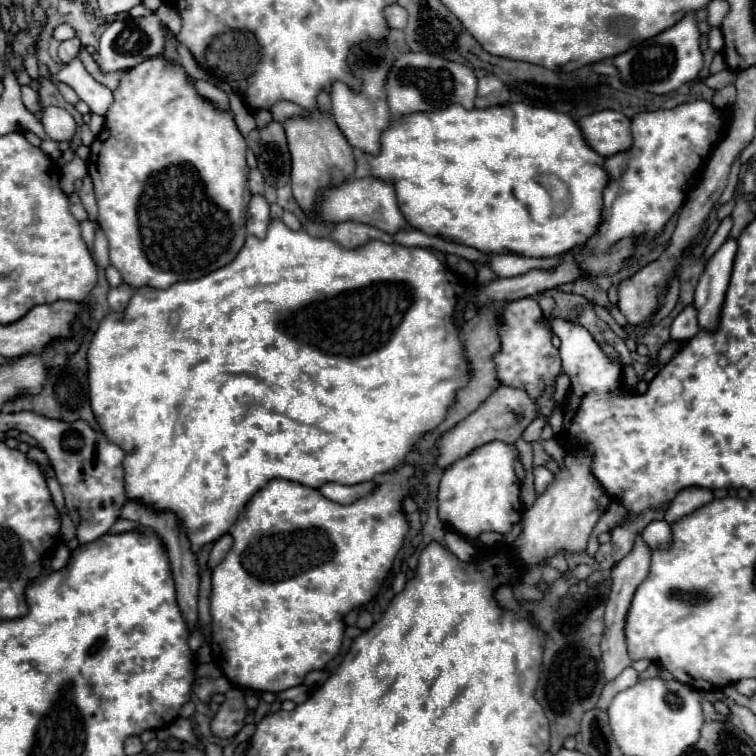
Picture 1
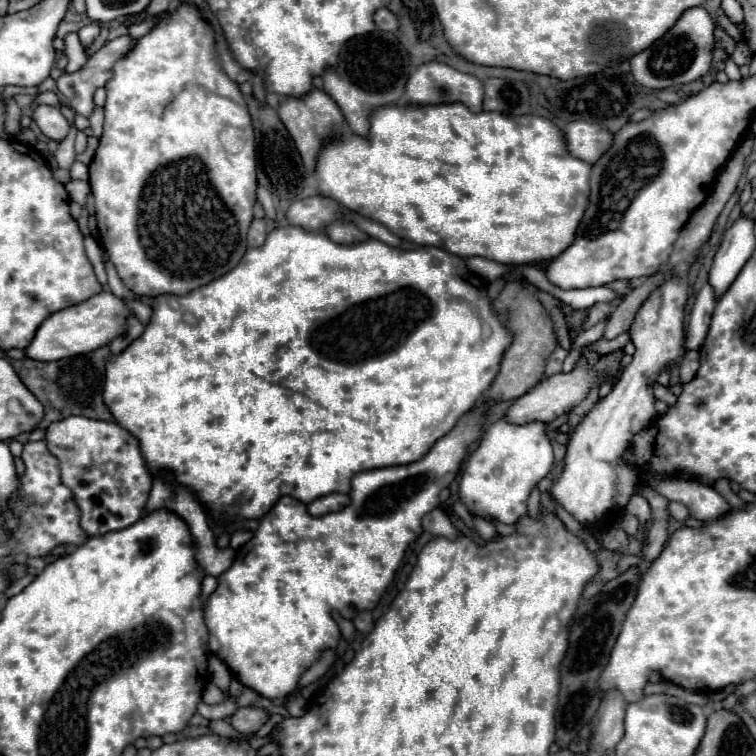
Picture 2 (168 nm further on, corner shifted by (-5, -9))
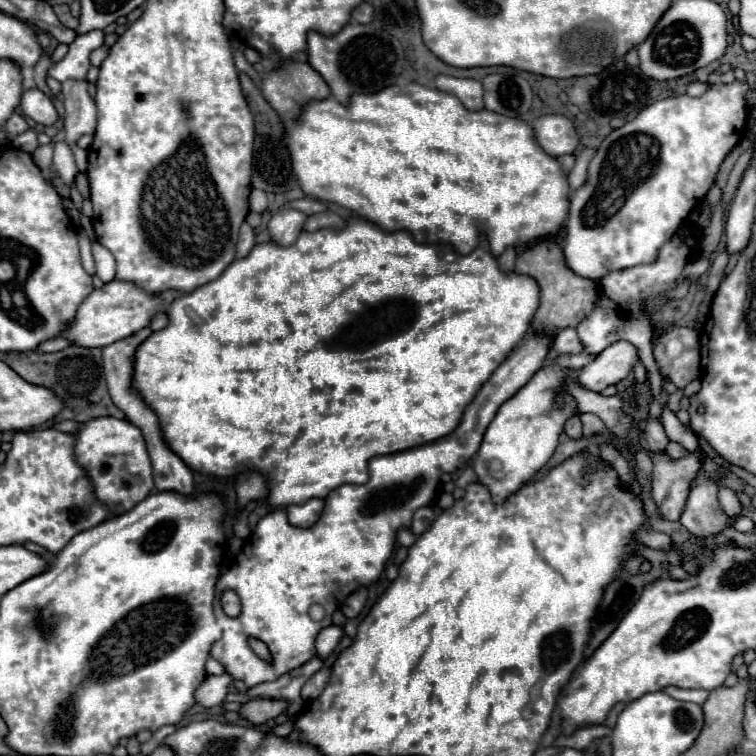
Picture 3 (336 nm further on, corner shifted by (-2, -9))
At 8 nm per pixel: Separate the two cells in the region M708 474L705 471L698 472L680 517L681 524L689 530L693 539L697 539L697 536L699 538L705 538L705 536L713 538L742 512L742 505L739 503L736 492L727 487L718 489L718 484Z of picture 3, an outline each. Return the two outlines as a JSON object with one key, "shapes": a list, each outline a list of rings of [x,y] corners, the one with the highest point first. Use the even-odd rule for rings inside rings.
{"shapes":[[[[705,471],[698,472],[696,481],[690,488],[689,495],[687,495],[685,507],[680,517],[681,524],[689,530],[693,539],[697,539],[697,536],[699,538],[710,536],[711,539],[720,534],[731,521],[719,507],[718,484],[708,474]]],[[[731,488],[718,489],[719,507],[730,520],[735,519],[742,512],[742,505],[736,496],[736,492]]]]}

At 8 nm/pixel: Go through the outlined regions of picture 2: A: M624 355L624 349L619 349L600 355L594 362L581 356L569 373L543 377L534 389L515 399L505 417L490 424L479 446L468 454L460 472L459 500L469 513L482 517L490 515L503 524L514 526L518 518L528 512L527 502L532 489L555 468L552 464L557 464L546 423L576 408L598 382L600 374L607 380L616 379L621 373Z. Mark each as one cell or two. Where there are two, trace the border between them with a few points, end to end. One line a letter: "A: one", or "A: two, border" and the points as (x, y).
A: two, border (504, 418), (513, 423), (524, 423), (532, 420), (539, 420), (545, 423)

